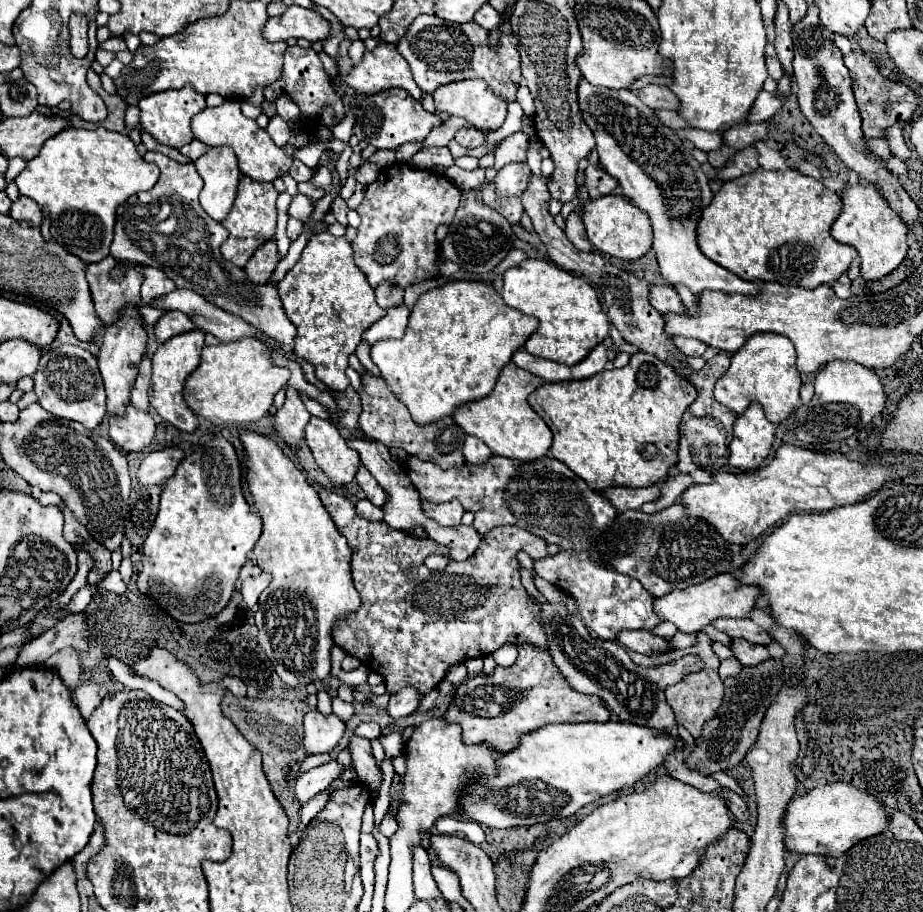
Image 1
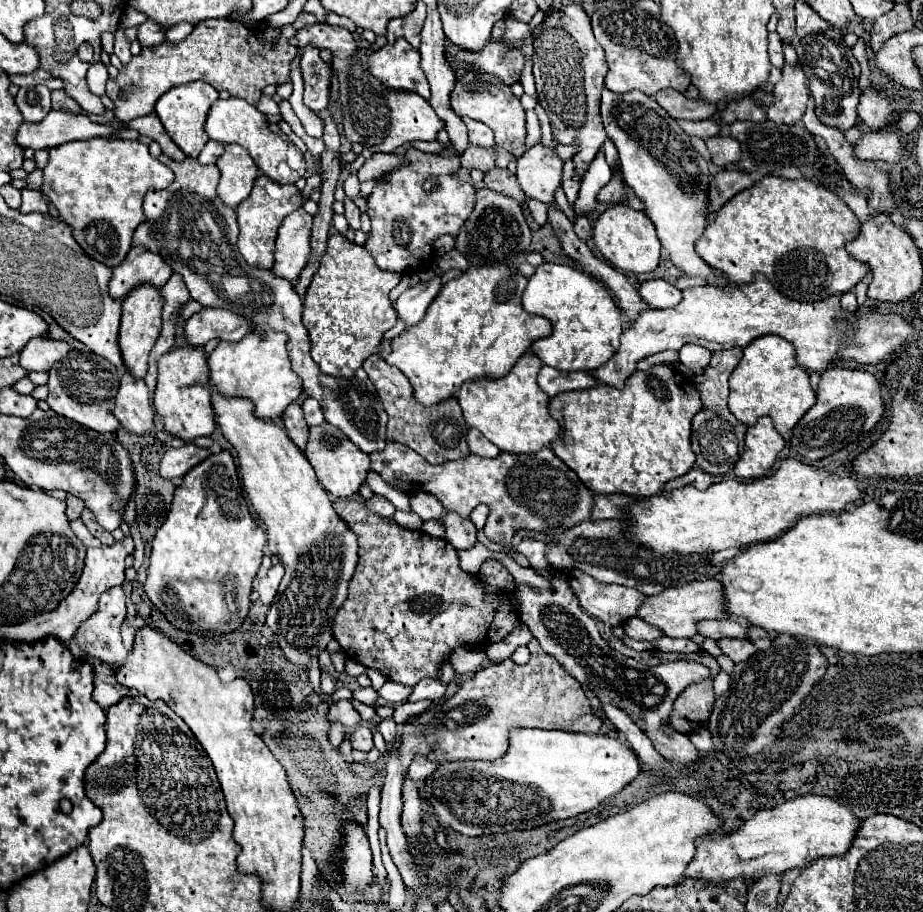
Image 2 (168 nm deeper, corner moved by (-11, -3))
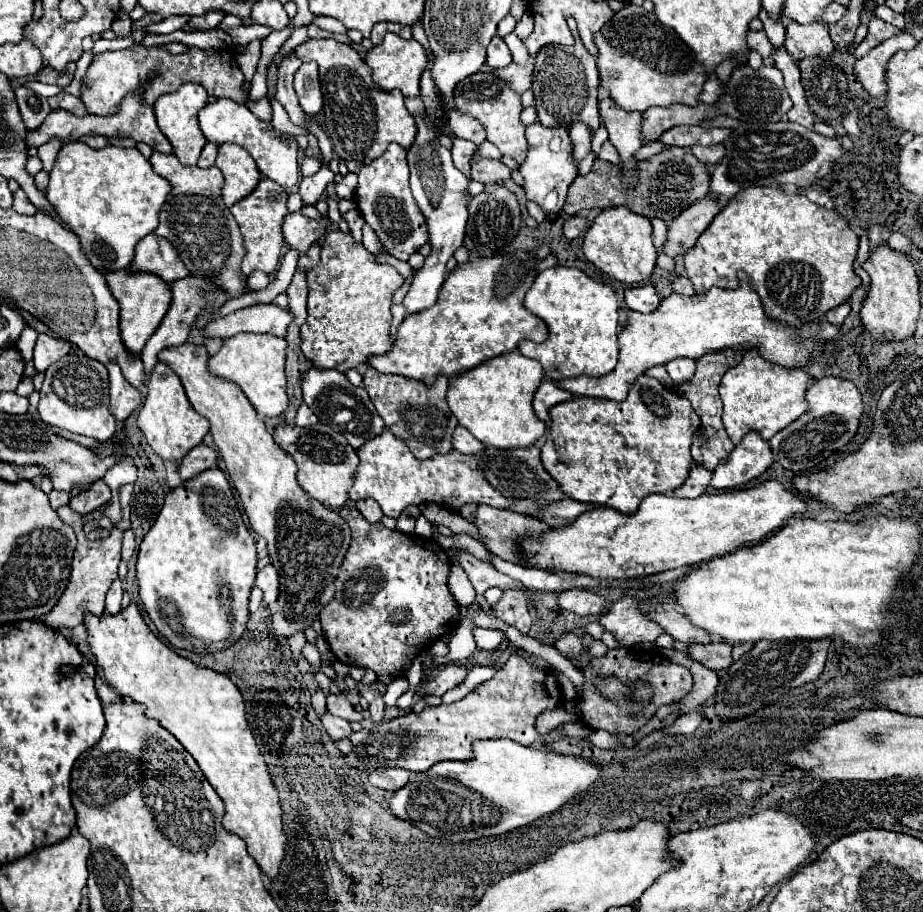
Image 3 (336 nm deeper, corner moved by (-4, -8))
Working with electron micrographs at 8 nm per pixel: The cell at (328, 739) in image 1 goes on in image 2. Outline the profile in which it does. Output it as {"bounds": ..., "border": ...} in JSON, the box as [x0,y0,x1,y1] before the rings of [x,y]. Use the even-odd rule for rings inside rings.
{"bounds":[328,701,362,731],"border":[[[350,701],[332,703],[330,709],[328,709],[328,723],[330,723],[330,725],[340,723],[346,731],[352,731],[360,721],[362,721],[362,719],[360,719],[358,711],[354,711],[354,707],[352,707]]]}

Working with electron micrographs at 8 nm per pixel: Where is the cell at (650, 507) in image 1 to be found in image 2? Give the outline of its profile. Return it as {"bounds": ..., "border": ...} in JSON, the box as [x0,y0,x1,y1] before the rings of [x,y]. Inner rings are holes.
{"bounds":[664,467,714,495],"border":[[[694,467],[686,475],[682,475],[682,477],[674,479],[674,481],[670,481],[668,485],[664,485],[664,495],[670,495],[674,489],[680,489],[680,487],[686,487],[686,485],[694,485],[698,489],[708,489],[712,483],[714,483],[712,475],[708,475],[708,473]]]}

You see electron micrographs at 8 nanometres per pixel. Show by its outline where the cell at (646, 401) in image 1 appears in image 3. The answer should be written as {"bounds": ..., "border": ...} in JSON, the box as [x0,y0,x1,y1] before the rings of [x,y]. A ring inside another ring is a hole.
{"bounds":[541,376,701,514],"border":[[[641,376],[629,390],[629,396],[623,400],[623,402],[613,402],[613,400],[601,400],[601,398],[573,398],[573,400],[567,400],[555,408],[549,410],[549,416],[551,416],[551,428],[549,432],[545,434],[545,444],[541,448],[541,464],[547,472],[551,472],[551,476],[557,480],[559,488],[563,488],[561,492],[573,500],[579,500],[579,502],[585,502],[585,504],[597,504],[597,506],[609,506],[609,508],[615,508],[623,514],[633,514],[639,506],[639,502],[647,496],[647,494],[665,494],[665,492],[671,492],[675,488],[679,488],[687,476],[689,476],[689,470],[691,470],[691,464],[693,464],[693,458],[691,458],[691,444],[693,444],[693,438],[695,438],[695,432],[697,428],[701,426],[701,420],[699,416],[695,414],[695,410],[691,408],[691,402],[683,396],[679,396],[677,392],[669,390],[667,386],[663,386],[661,382],[657,382],[655,378],[651,376]]]}

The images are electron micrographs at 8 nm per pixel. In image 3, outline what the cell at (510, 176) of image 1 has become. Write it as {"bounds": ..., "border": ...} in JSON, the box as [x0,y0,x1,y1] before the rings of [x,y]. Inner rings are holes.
{"bounds":[519,122,577,214],"border":[[[539,122],[527,126],[527,142],[529,142],[529,152],[525,162],[519,166],[521,176],[525,178],[525,194],[527,200],[537,202],[545,214],[557,214],[557,202],[559,210],[565,204],[565,196],[573,180],[577,178],[577,162],[573,158],[573,142],[569,138],[567,128],[547,128]]]}

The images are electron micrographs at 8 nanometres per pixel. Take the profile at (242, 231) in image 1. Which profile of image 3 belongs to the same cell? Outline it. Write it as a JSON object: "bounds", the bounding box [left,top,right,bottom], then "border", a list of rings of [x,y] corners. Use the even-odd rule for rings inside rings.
{"bounds":[231,178,287,276],"border":[[[263,178],[247,198],[243,198],[231,206],[231,214],[235,216],[235,220],[239,224],[239,230],[243,234],[245,248],[247,248],[241,270],[247,276],[255,270],[263,270],[265,274],[275,272],[279,266],[281,248],[283,248],[281,224],[283,224],[283,218],[287,216],[287,192],[283,190],[283,186],[275,184],[269,178]]]}

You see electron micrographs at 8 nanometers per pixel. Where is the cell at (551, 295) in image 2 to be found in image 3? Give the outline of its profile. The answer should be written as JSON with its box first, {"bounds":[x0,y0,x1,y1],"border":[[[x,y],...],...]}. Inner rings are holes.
{"bounds":[517,266,617,380],"border":[[[555,266],[543,270],[525,296],[525,308],[547,322],[549,338],[541,344],[529,340],[519,342],[517,350],[543,366],[545,378],[563,380],[575,376],[605,376],[617,364],[617,298],[615,292],[595,282],[579,268]]]}

